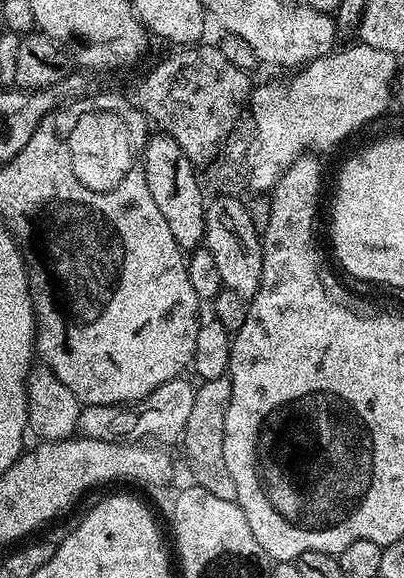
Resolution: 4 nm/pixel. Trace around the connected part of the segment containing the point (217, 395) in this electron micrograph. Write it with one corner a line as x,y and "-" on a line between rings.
229,376
216,377
214,380
201,381
195,392
193,410
184,429
182,447
192,476
191,481
200,487
206,487
214,496
222,500
235,502
237,484
227,467
225,456
226,414
230,408
230,397
233,396
232,380

